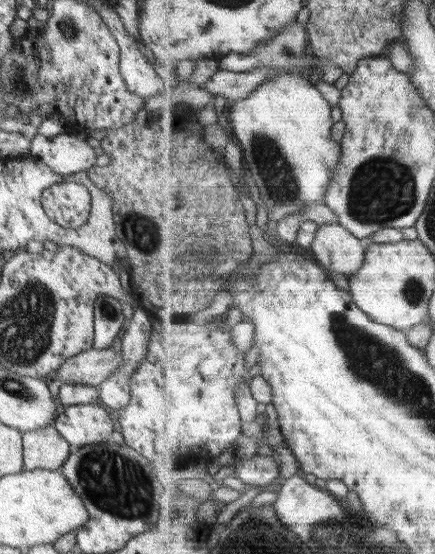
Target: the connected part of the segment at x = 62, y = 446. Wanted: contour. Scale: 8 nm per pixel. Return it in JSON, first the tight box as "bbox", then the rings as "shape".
{"bbox":[22,426,72,471],"shape":[[[54,426],[30,430],[22,434],[25,469],[60,471],[72,447]]]}

